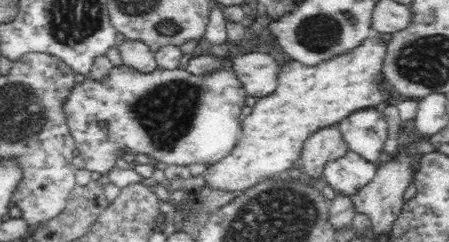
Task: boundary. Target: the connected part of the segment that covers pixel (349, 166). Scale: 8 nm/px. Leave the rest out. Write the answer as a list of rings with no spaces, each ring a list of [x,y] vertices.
[[[351,150],[338,161],[330,161],[324,169],[324,179],[337,195],[352,198],[376,177],[378,165]]]

